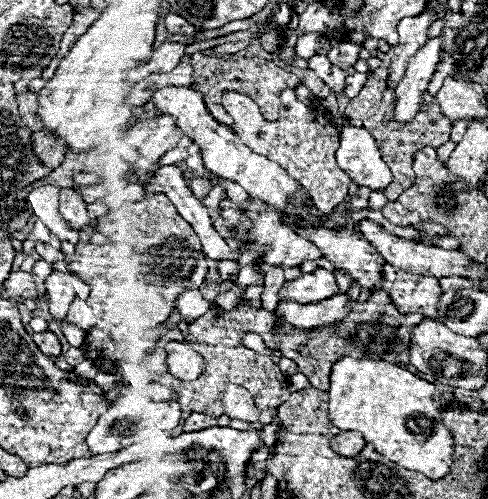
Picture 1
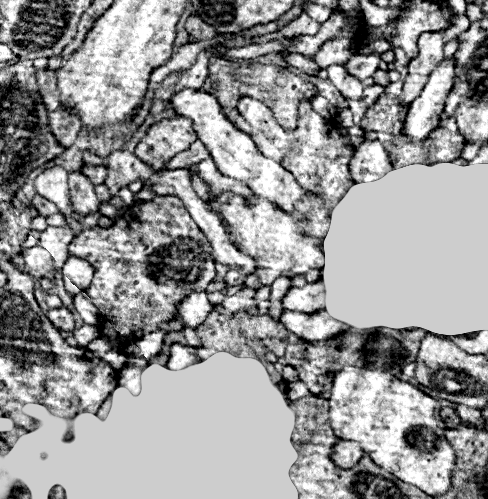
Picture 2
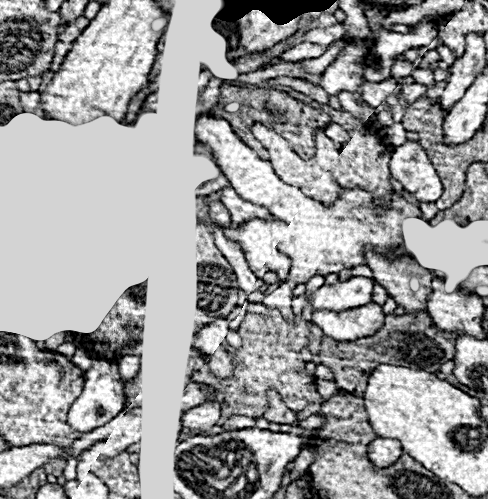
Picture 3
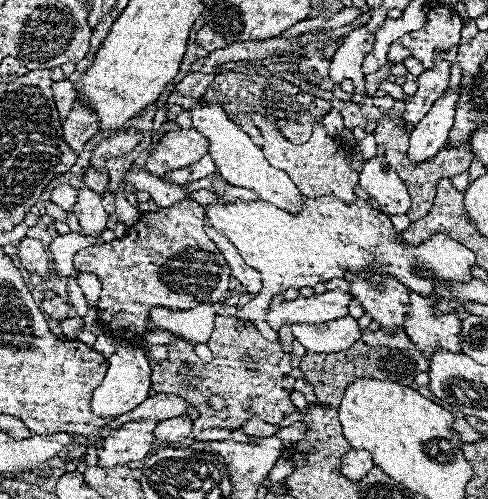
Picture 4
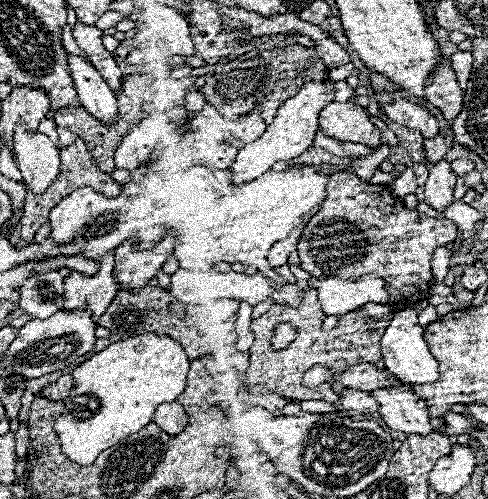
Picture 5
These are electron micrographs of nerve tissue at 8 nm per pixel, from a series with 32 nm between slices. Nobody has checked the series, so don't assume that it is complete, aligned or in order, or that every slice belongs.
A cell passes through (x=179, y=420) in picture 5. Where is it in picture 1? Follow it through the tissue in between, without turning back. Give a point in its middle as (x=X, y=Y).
(x=348, y=444)

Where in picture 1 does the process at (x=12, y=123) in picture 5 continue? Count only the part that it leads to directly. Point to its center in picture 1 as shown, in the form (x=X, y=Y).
(x=458, y=99)

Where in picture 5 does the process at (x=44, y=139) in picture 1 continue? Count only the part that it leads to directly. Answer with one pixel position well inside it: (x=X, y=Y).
(x=442, y=92)

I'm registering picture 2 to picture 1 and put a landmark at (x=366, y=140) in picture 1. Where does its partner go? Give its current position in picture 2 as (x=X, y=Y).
(x=380, y=151)

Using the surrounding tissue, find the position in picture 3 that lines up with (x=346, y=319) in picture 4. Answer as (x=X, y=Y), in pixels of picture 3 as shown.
(x=368, y=306)

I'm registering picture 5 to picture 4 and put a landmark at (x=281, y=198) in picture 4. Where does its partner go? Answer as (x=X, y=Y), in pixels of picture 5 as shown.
(x=247, y=171)

